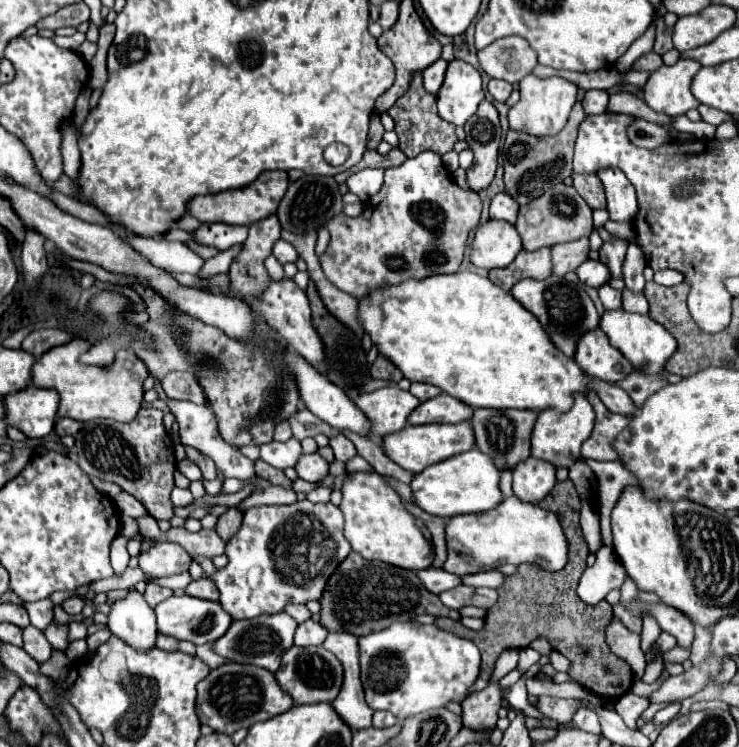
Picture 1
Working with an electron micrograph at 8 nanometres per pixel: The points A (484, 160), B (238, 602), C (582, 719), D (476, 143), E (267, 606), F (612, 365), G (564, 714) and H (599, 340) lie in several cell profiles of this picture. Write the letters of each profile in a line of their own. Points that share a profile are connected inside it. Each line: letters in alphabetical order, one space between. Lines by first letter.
A D
B E
C
F H
G

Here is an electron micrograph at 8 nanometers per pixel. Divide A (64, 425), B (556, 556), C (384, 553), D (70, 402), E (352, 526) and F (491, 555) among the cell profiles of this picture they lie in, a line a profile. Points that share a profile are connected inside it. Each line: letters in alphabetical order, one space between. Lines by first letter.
A
B F
C E
D

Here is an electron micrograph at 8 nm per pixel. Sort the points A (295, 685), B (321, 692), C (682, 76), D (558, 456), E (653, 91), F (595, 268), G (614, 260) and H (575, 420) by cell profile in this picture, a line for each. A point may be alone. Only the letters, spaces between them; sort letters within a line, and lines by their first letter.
A B
C E
D H
F
G

